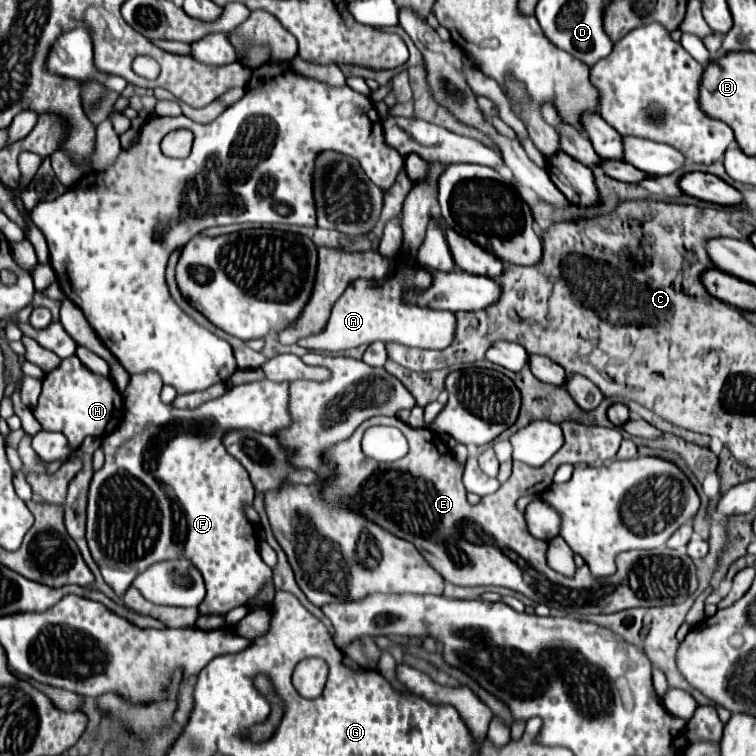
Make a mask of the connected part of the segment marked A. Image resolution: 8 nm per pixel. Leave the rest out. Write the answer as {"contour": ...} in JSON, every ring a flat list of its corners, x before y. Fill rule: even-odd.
{"contour":[[397,256,395,270,385,278,383,286,369,282,369,280,355,280,349,284,349,288,343,292,343,296,335,302,331,316,325,324,325,328,317,334,301,338,297,344,307,350,349,350,357,348,361,344,373,344,377,340,381,342,399,342,405,346,415,348,433,348,443,350,453,342,455,334,455,314,447,310,431,310,431,308,419,308,415,304,405,304,401,300,401,294,405,288,421,288,425,290,431,286,431,274,427,274,423,268,413,268,415,262,405,260,405,256]]}

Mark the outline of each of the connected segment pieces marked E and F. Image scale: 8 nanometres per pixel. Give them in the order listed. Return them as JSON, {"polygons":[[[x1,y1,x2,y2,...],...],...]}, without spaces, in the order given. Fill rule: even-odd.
{"polygons":[[[379,416,377,420,379,424,403,428,409,438,407,456,389,464,365,456,361,450,361,436,371,426,371,420,365,420,349,440,331,448,335,470,327,492,331,498,341,500,341,504,349,504,353,510,363,512,391,534,413,542,447,582,457,586,503,586,563,614,613,614,637,606,681,604,697,590,695,564,683,548,669,550,663,546,657,550,621,552,613,576,597,580,585,564,583,568,577,568,573,578,565,578,547,566,547,542,535,542,535,538,527,534,525,518,517,510,517,500,525,494,537,494,539,486,551,486,553,474,561,464,581,462,593,466,597,462,613,460,623,440,617,428,561,422,565,446,549,462,541,468,513,462,511,478,501,484,497,492,483,496,481,502,473,506,465,498,467,492,461,482,463,466,459,466,437,432,429,428,411,428,399,418]],[[147,370,147,372,141,372,141,374,131,374,129,376,129,384,127,388,123,390,123,400,125,400,125,418,121,422,121,426,109,434,105,440,103,440,103,450,105,450,105,464,101,470,95,472,93,480,91,480,91,488,89,488,89,506,87,506,87,542,89,542,89,550,91,550,91,556,93,560,97,562,101,574,103,574,103,580,113,588,113,592,117,596,123,596,125,590,131,586,133,578,137,574,141,574,143,570,147,570,151,564,155,562,163,562,163,560,171,560,171,558,187,558,191,560,199,572,203,574,205,578,205,588,207,588,207,596,205,600,197,606,199,614,201,616,225,616,229,610,237,608,237,606,243,606,247,604,261,588,265,582,271,580,271,568,261,560,259,556,259,550,257,550,257,532,253,528,253,524,245,518,243,514,243,506,245,504,251,504,253,502,253,484,249,480,249,474,245,468,241,468,241,464,229,456,223,448,223,436,227,430,233,430,233,428,251,428,251,430,257,430,257,432,263,432,263,434,275,434,277,430,281,430,283,426,289,426,291,418,289,418,289,410,287,410,287,400,289,400,289,384,287,382,281,382,281,384,275,384,275,382,269,382,269,380,261,380,261,382,251,382,251,384,241,384,241,386,235,386,231,388,225,396,217,398,217,400,211,400,211,402,205,402,203,406,195,408,195,410,177,410,169,404,163,404,159,400,159,394,161,394,161,376,153,370]]]}

